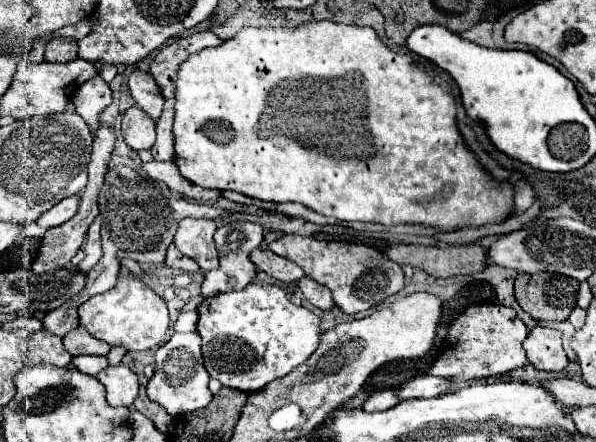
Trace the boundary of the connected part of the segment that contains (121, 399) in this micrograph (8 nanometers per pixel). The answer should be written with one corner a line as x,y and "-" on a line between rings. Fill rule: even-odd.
117,365
117,367
107,367
103,369
97,379
105,385
107,389
107,403
111,407
131,407
131,403
135,401
137,393
139,393
139,381
137,375
125,367
125,365

